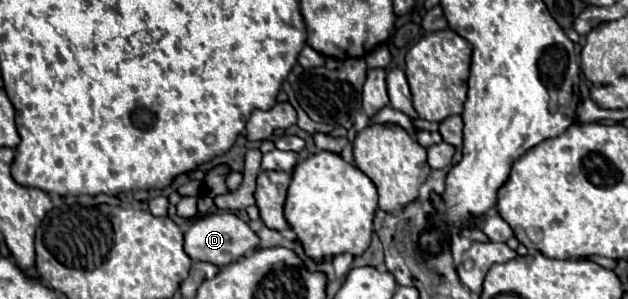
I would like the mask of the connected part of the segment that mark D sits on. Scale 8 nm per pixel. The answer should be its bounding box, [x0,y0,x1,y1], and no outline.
[185,212,259,266]

